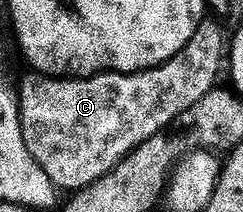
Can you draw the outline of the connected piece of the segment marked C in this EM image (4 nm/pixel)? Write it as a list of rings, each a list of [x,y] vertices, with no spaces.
[[[213,17],[202,19],[200,25],[195,29],[195,37],[191,37],[191,41],[187,41],[187,45],[183,45],[181,52],[175,57],[171,57],[171,61],[167,61],[158,67],[152,67],[149,71],[137,71],[134,75],[106,73],[103,75],[92,75],[90,79],[66,79],[40,73],[29,73],[29,76],[21,83],[21,93],[19,91],[21,132],[31,157],[41,166],[43,173],[47,173],[47,177],[51,177],[54,187],[62,192],[69,191],[68,193],[76,193],[82,191],[85,187],[90,187],[95,181],[102,179],[108,171],[115,170],[121,164],[122,159],[128,157],[139,145],[143,145],[148,139],[158,135],[160,131],[172,127],[180,115],[187,113],[187,109],[191,109],[191,105],[203,101],[203,97],[207,97],[207,93],[215,90],[218,86],[217,78],[223,75],[223,64],[227,59],[227,35],[221,32],[219,24],[221,23]]]

